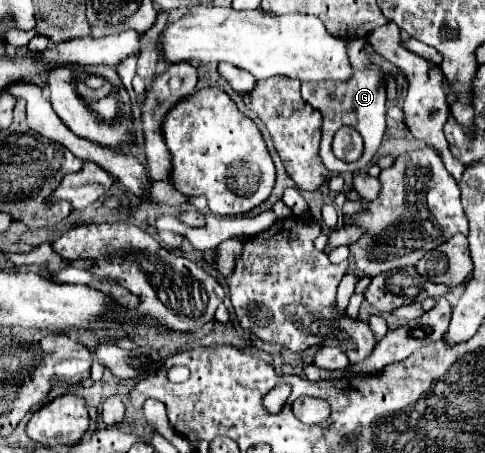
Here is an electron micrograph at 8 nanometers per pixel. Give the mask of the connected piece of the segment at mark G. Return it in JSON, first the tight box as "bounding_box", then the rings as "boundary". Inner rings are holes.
{"bounding_box":[301,65,387,175],"boundary":[[[373,65],[369,71],[355,71],[353,77],[347,83],[333,83],[333,81],[321,81],[321,83],[303,83],[301,85],[301,95],[303,99],[315,107],[321,115],[323,115],[323,139],[321,139],[321,161],[323,165],[331,171],[331,175],[341,175],[341,173],[355,173],[367,167],[367,163],[375,157],[383,133],[385,133],[385,101],[387,101],[387,93],[385,93],[385,83],[381,79],[381,69],[377,65]],[[349,125],[355,127],[363,141],[365,141],[365,151],[361,155],[359,161],[355,163],[345,163],[339,161],[333,151],[331,151],[331,141],[333,135],[339,127]]]}

